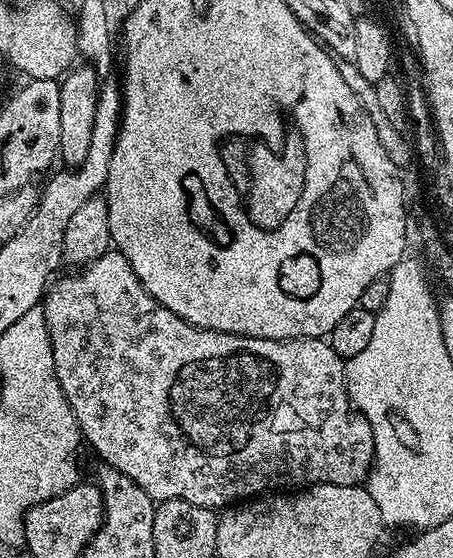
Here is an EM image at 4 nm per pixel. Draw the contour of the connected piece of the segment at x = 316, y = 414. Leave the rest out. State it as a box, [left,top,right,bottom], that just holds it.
[43,250,375,510]

